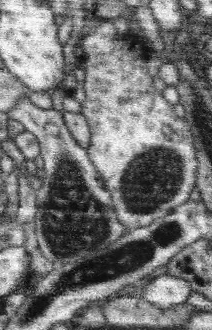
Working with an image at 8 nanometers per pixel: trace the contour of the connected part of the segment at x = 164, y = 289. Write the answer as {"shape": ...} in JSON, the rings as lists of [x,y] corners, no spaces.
{"shape":[[[167,273],[155,277],[145,287],[139,287],[137,296],[166,309],[187,302],[191,289],[186,280]]]}

